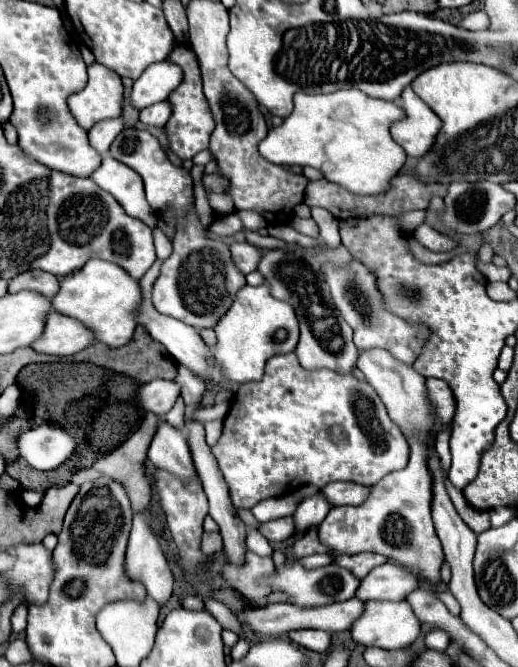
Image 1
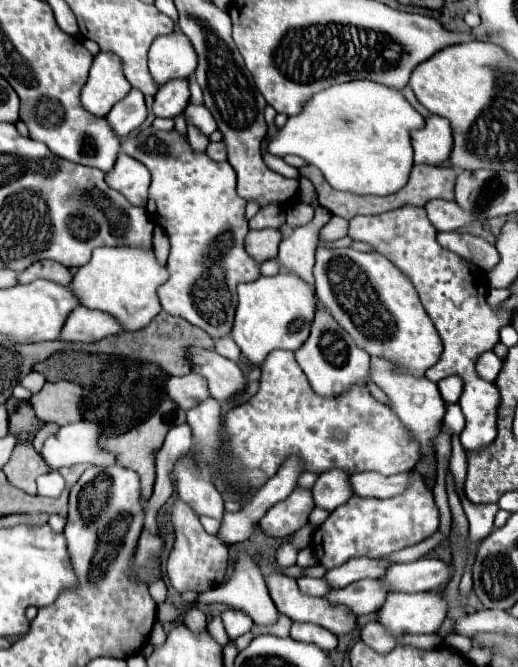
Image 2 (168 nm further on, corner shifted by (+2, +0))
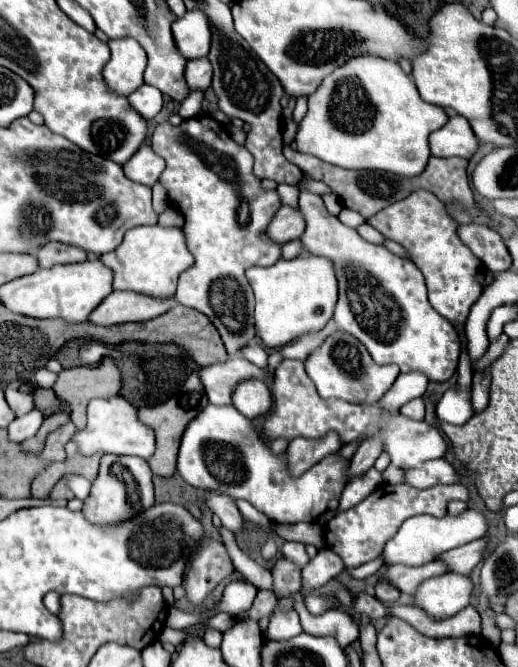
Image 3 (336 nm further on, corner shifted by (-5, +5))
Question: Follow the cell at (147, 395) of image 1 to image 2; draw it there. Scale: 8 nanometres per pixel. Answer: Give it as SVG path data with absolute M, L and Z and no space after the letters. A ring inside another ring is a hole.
M197 372L179 378L177 376L169 378L165 384L165 392L177 406L185 410L197 406L197 402L203 402L205 398L211 398L209 388L205 386L205 378L201 378L201 374Z

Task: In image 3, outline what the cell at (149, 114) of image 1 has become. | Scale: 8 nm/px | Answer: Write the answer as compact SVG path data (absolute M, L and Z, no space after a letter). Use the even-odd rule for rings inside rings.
M204 57L200 61L188 61L184 77L190 91L206 91L212 81L212 67L208 65L208 59Z

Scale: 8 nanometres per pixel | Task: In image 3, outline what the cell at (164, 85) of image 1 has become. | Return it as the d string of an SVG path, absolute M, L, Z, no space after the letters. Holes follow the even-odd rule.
M186 11L182 19L172 23L172 35L178 53L184 59L200 59L208 55L210 49L210 29L208 21L204 21L204 13Z

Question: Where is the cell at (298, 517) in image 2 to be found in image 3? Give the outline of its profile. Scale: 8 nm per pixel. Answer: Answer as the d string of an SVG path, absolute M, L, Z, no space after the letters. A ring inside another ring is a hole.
M208 405L186 425L176 469L192 487L226 493L232 499L246 499L274 523L300 523L320 519L328 501L340 499L340 493L346 487L346 463L348 461L342 461L336 455L328 455L304 475L290 477L286 469L286 457L272 455L268 443L260 439L250 419L238 413L234 405ZM186 461L192 465L188 473L184 471Z

